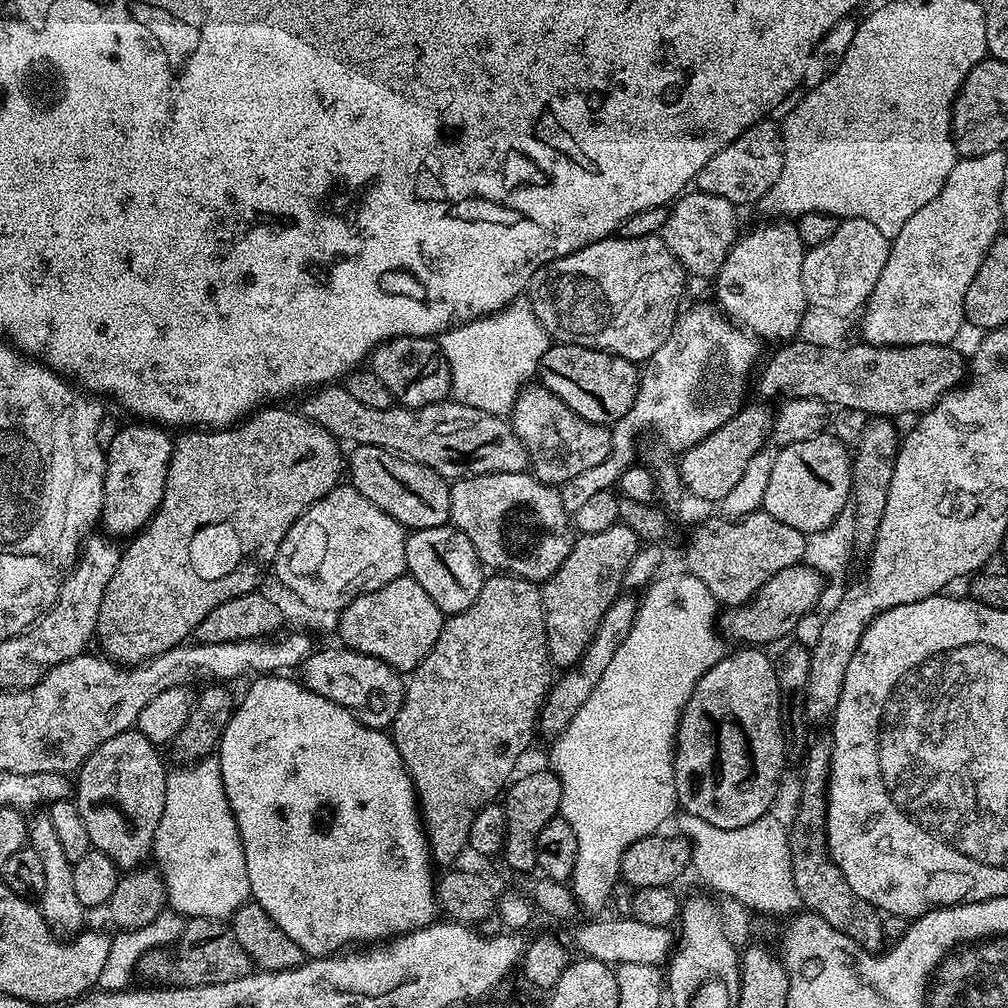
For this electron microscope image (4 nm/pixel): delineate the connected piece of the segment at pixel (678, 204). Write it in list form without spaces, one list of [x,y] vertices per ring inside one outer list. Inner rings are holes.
[[[692,190],[681,195],[667,211],[665,226],[658,235],[670,250],[670,254],[678,258],[685,273],[692,275],[693,272],[696,276],[715,277],[722,262],[726,262],[726,254],[738,239],[737,205],[726,202],[726,198]]]

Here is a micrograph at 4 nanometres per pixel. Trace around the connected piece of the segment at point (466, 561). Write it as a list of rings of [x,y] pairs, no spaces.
[[[454,526],[415,529],[406,542],[406,562],[407,575],[434,598],[445,614],[455,614],[474,606],[474,598],[478,598],[486,579],[485,569],[476,557],[470,538]]]

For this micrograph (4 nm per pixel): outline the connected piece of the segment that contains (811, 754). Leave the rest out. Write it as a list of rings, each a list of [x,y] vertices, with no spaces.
[[[828,738],[816,741],[813,746],[811,743],[802,758],[804,781],[800,784],[796,817],[792,822],[790,820],[788,833],[794,884],[807,911],[815,912],[817,916],[830,922],[834,930],[846,934],[858,947],[867,952],[879,953],[885,947],[885,917],[870,902],[866,902],[866,898],[854,894],[850,882],[846,882],[842,870],[832,861],[828,852],[828,779],[831,761],[832,741]]]

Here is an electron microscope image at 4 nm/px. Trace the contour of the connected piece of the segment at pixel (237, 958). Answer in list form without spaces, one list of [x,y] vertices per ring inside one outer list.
[[[193,916],[185,923],[171,950],[153,950],[145,953],[138,968],[148,976],[157,976],[160,979],[157,981],[160,982],[171,982],[176,986],[198,986],[246,978],[248,973],[253,971],[254,965],[224,920]]]

